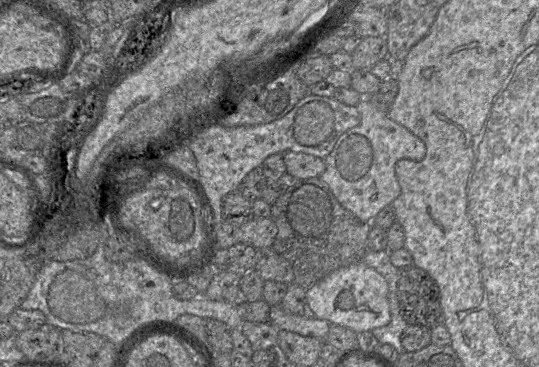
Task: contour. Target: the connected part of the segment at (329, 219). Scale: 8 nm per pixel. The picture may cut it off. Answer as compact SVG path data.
M319 177L299 179L296 184L284 189L271 204L270 217L277 226L277 234L272 248L289 261L294 271L293 284L297 284L303 289L309 289L329 273L341 267L363 261L369 251L368 235L372 223L361 221L345 209Z

